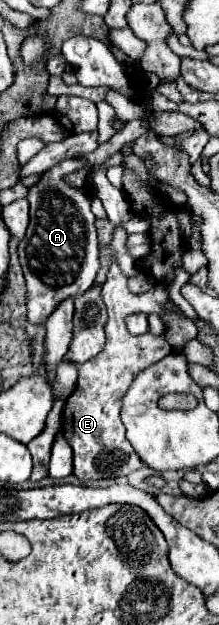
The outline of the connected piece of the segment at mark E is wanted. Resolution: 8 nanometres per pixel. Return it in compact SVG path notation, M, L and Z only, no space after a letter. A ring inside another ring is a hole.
M114 255L112 263L110 263L110 267L108 267L108 279L106 279L106 283L102 285L102 299L104 299L104 303L106 303L106 307L108 307L106 347L104 347L102 353L98 353L94 359L86 361L86 365L80 365L80 367L78 367L78 385L76 385L74 393L66 399L64 413L62 413L62 431L64 431L64 437L66 437L68 445L70 445L72 451L74 451L74 471L72 471L72 473L74 473L80 481L104 479L104 477L114 477L114 475L130 475L130 473L138 471L138 469L144 465L144 463L140 461L140 457L134 453L132 445L128 443L128 439L126 439L126 435L124 435L126 429L124 429L122 421L120 421L120 405L122 405L120 401L122 401L126 389L130 387L130 381L132 381L142 369L146 369L146 367L154 365L156 361L164 359L164 357L170 353L170 345L184 347L186 337L194 339L194 337L198 335L194 323L192 323L188 317L184 317L184 315L176 317L174 313L166 313L164 307L166 305L166 299L168 299L168 293L166 293L166 289L164 289L162 285L156 285L154 289L150 289L150 293L142 293L142 295L130 293L128 287L126 287L126 275L120 271L120 265L118 265L118 261L116 261L116 255ZM140 311L147 314L158 314L164 317L164 321L166 321L166 337L168 337L170 345L168 345L168 341L166 341L164 337L156 337L156 335L152 335L152 333L146 333L146 335L140 335L140 337L134 337L134 335L128 333L124 319L126 319L128 315L132 315L132 313L140 313Z

